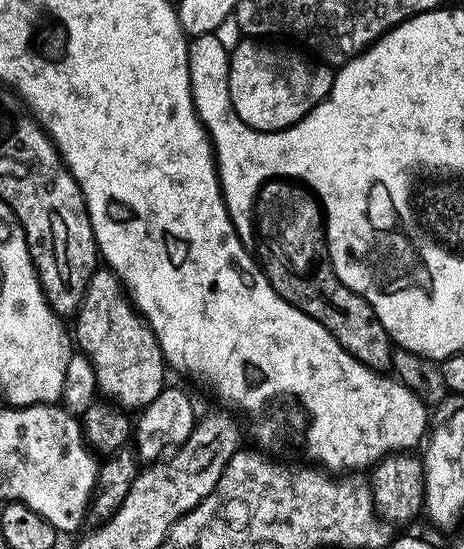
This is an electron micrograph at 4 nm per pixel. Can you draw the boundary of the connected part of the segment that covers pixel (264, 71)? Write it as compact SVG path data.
M243 38L240 41L240 44L236 48L232 47L229 52L229 98L241 122L245 122L250 128L256 128L258 132L279 132L282 128L295 124L303 116L308 116L329 94L335 81L332 65L316 62L310 55L302 56L298 47L282 48L279 45L282 43L279 42L268 42L263 38Z

